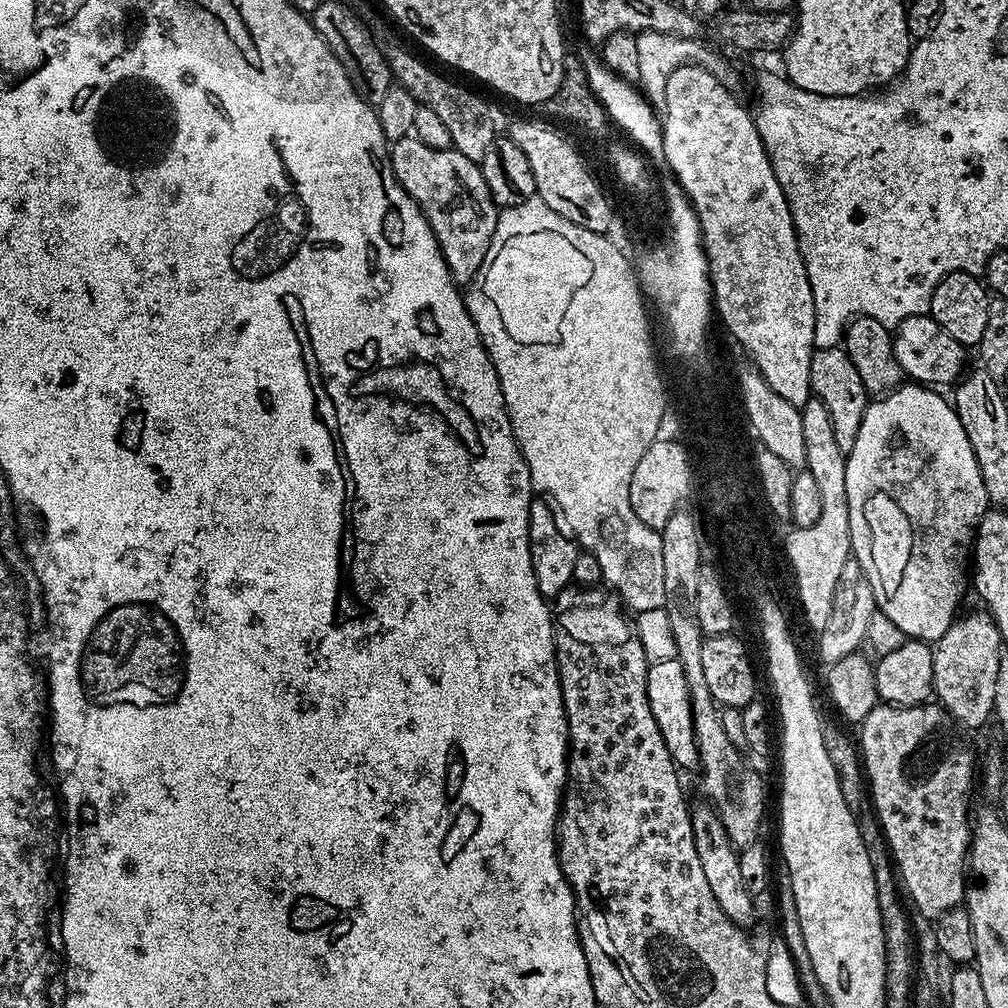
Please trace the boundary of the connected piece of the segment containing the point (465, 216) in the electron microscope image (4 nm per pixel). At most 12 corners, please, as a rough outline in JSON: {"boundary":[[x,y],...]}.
{"boundary":[[415,134],[391,141],[398,182],[452,279],[471,284],[498,215],[479,163]]}

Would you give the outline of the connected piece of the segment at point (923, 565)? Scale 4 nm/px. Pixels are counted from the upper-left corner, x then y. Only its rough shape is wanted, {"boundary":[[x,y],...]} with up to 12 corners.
{"boundary":[[908,382],[846,456],[852,556],[940,640],[990,501],[955,407]]}

